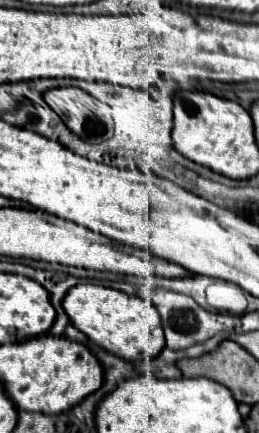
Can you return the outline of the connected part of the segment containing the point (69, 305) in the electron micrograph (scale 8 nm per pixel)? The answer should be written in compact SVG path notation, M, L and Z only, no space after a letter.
M75 285L65 295L63 309L69 315L71 325L85 333L89 341L125 361L135 363L153 359L165 347L165 337L157 309L137 295L127 295L123 291L101 285Z

